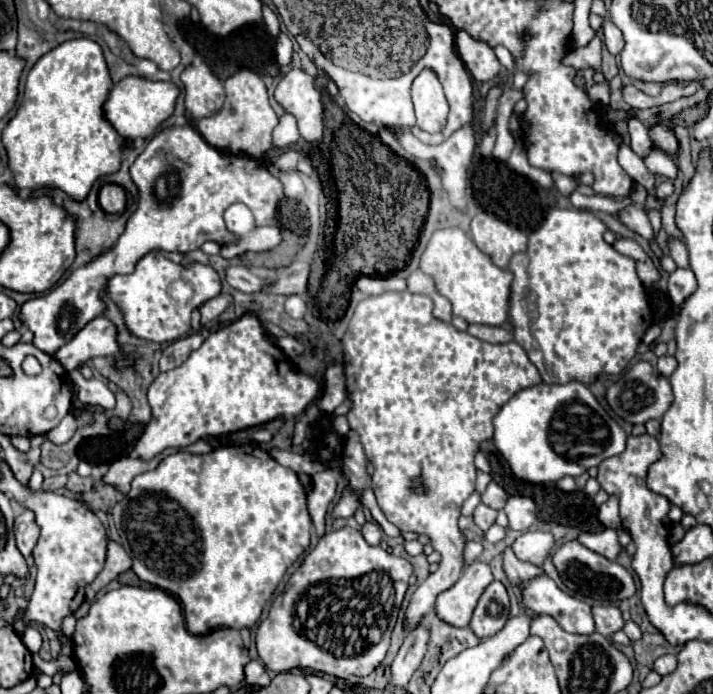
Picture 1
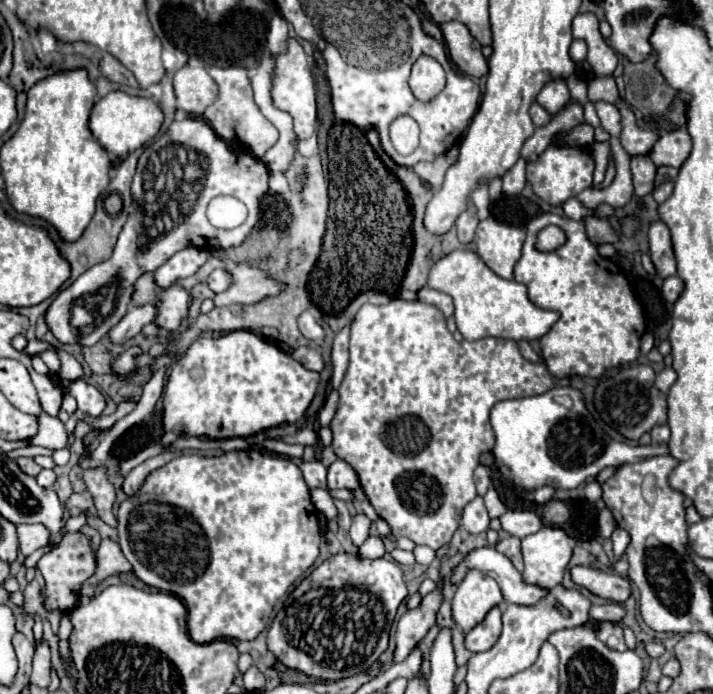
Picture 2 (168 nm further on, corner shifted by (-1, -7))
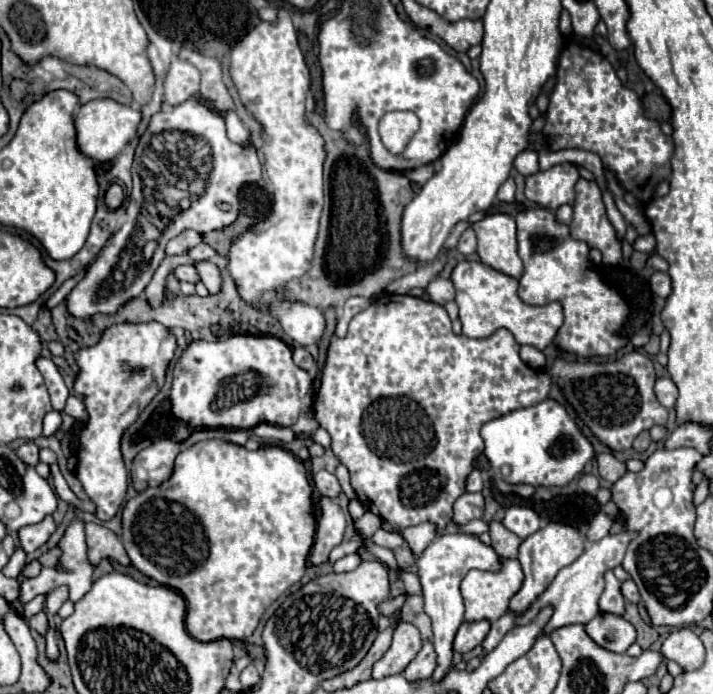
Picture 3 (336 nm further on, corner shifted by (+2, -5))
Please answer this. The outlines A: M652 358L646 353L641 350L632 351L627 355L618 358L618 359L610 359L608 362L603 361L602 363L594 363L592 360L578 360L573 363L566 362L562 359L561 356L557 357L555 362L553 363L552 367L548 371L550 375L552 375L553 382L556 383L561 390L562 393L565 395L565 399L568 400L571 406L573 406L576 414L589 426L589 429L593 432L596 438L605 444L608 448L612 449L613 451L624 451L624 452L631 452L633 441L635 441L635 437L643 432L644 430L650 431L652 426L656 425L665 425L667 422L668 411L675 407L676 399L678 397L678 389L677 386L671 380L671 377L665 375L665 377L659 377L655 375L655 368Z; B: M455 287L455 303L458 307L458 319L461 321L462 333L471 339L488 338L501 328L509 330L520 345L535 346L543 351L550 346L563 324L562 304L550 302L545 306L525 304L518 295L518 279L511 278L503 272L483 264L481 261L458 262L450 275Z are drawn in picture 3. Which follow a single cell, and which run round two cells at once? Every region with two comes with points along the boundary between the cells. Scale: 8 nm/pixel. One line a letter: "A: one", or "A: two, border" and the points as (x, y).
A: two, border (656, 377), (653, 391), (656, 399), (668, 410)
B: one

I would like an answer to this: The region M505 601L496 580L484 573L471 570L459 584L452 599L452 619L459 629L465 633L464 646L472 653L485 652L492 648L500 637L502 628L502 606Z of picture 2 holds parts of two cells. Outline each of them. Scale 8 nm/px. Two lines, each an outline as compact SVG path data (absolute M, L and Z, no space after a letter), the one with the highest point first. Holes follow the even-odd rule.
M471 570L459 584L452 599L452 619L464 633L484 620L495 606L504 606L505 601L496 580L484 573Z
M495 606L484 620L465 633L464 646L472 653L485 652L492 648L500 637L502 607Z

